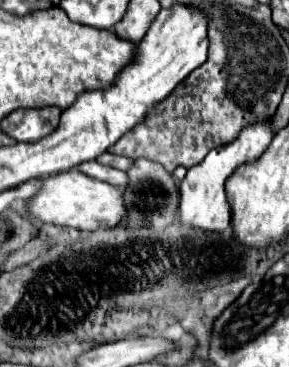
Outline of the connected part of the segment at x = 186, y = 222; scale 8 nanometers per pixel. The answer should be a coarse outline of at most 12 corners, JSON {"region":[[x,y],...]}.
{"region":[[271,120],[213,148],[181,182],[181,226],[225,234],[225,182],[271,144]]}

